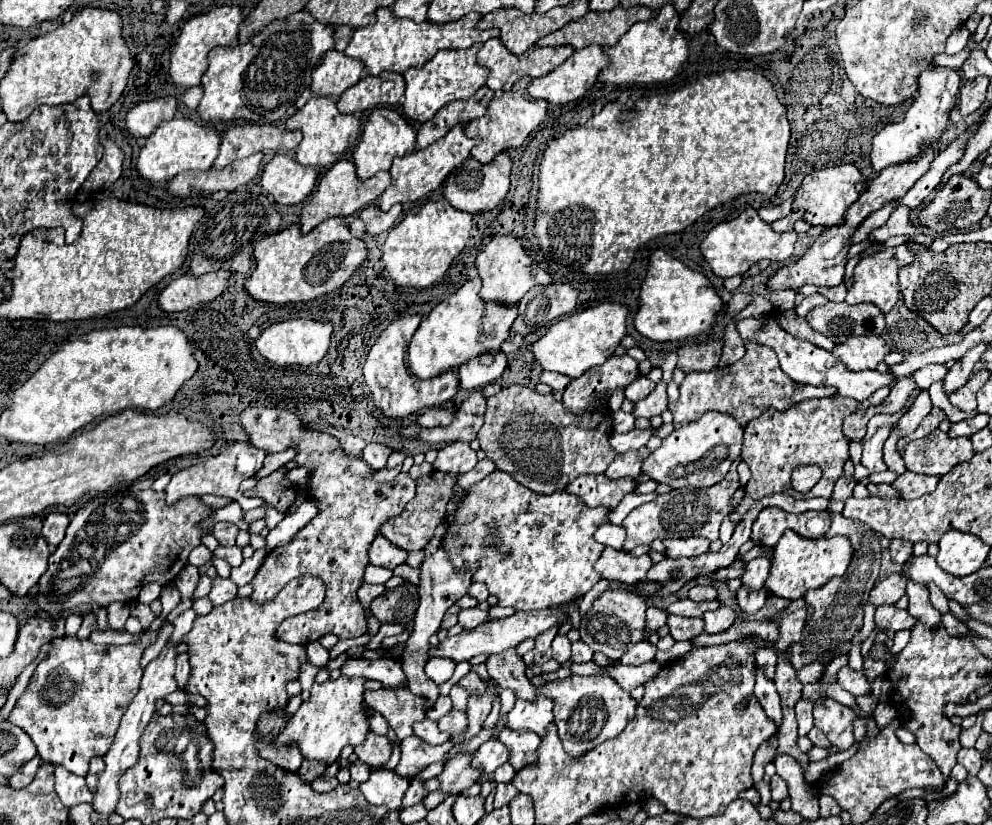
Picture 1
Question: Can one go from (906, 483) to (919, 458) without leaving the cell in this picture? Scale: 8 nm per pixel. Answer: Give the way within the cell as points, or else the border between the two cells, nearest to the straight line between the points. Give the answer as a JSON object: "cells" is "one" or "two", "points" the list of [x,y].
{"cells":"two","points":[[907,470],[910,470],[911,472],[940,477]]}

